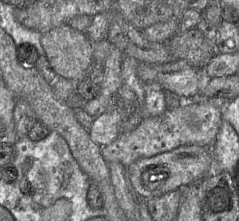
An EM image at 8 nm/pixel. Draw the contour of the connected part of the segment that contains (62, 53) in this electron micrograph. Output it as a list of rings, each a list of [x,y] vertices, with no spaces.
[[[62,25],[42,34],[41,43],[57,75],[75,83],[87,77],[93,58],[92,42],[85,34]]]

